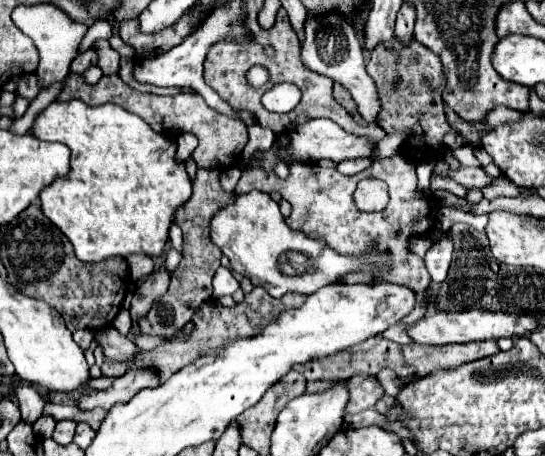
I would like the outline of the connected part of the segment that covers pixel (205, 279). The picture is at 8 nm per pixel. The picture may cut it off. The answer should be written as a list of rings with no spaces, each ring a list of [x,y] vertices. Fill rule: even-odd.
[[[197,170],[197,180],[193,184],[193,196],[191,200],[179,208],[175,212],[175,220],[179,222],[181,230],[183,230],[183,260],[181,264],[175,268],[175,272],[171,274],[171,286],[169,290],[153,304],[153,308],[149,310],[149,314],[139,318],[139,328],[143,334],[153,334],[153,336],[173,336],[173,332],[181,330],[191,318],[193,312],[211,298],[213,294],[213,274],[219,268],[219,260],[221,260],[221,250],[211,242],[209,238],[209,222],[213,218],[213,214],[219,208],[225,208],[229,204],[233,204],[235,194],[225,192],[219,184],[219,172],[205,172],[205,170]]]

